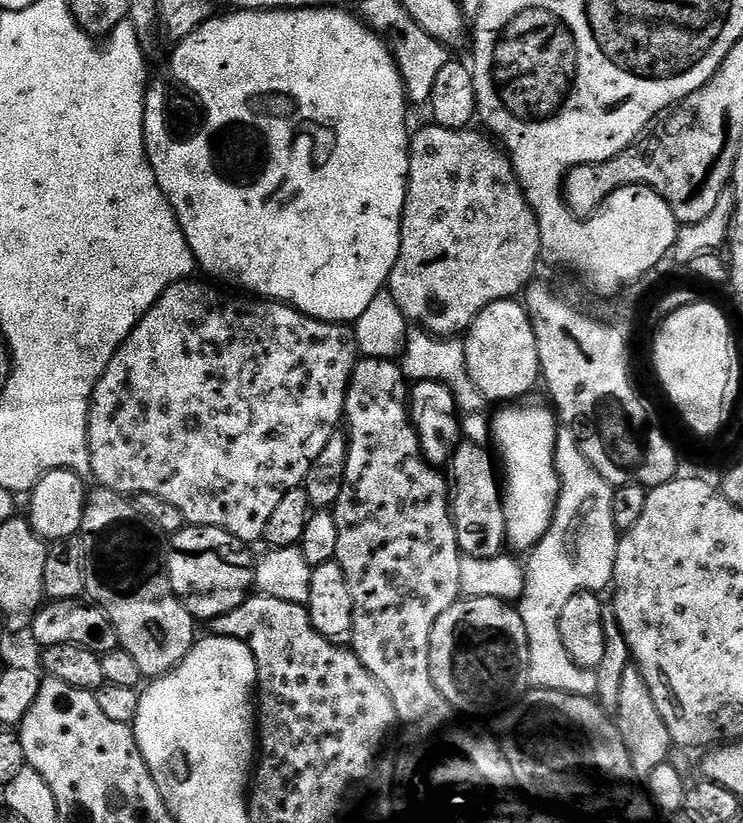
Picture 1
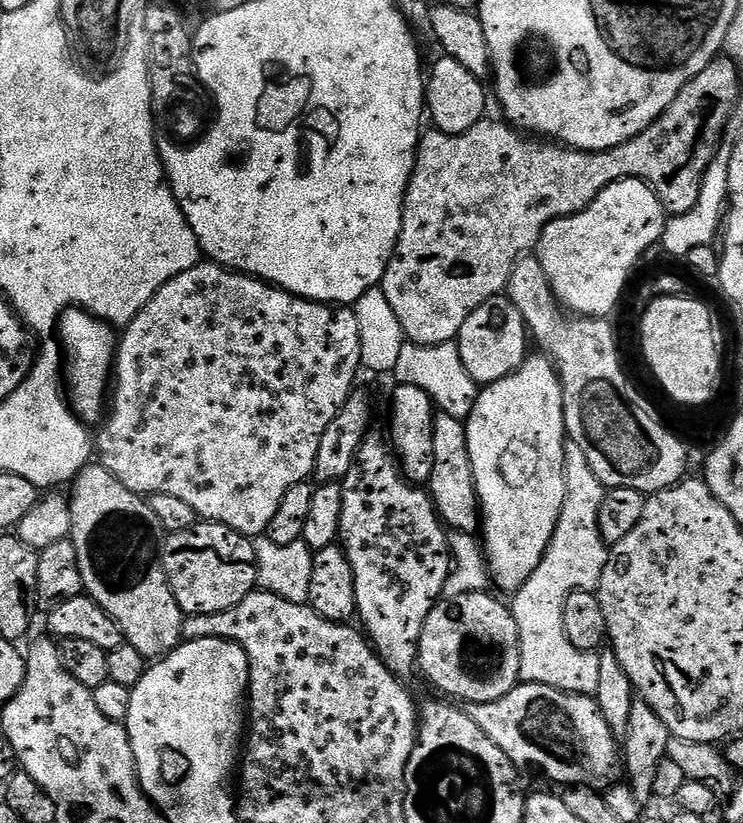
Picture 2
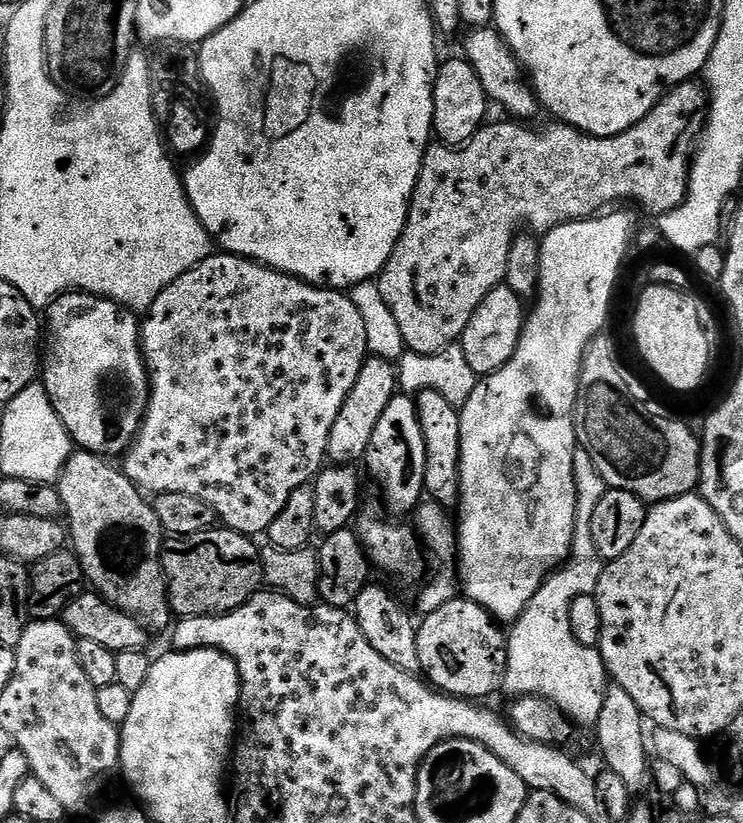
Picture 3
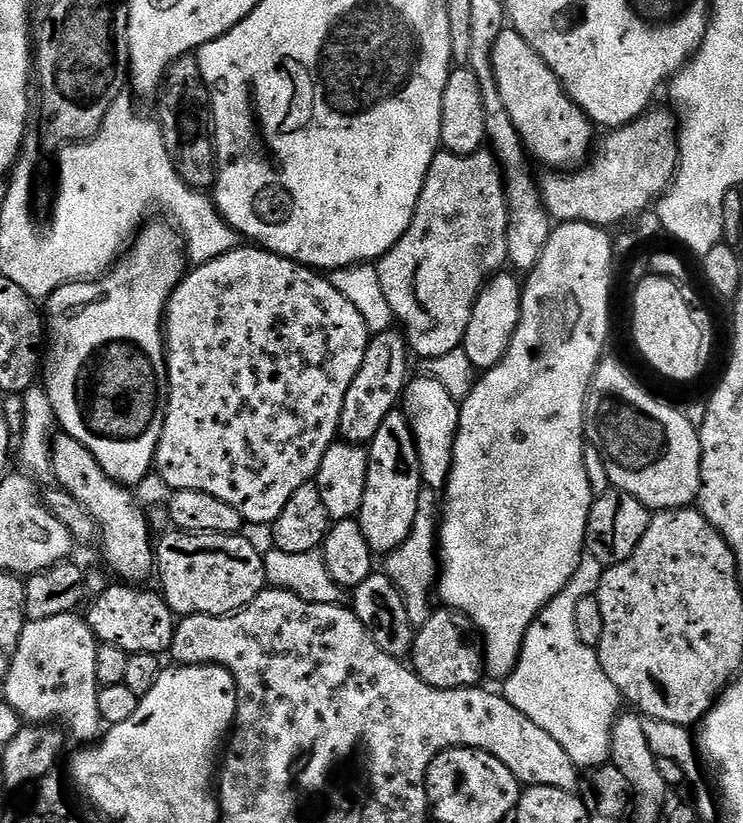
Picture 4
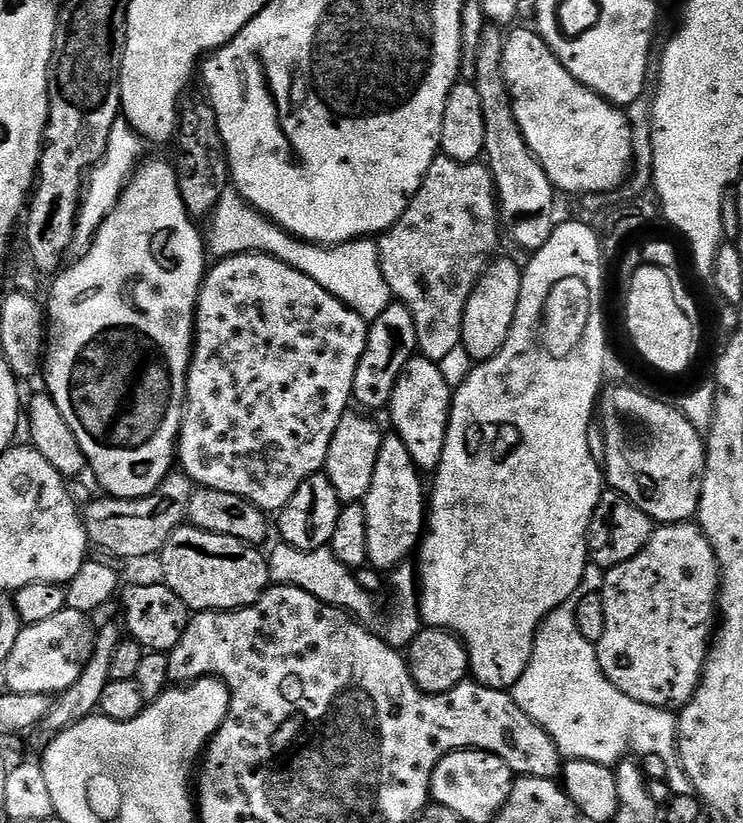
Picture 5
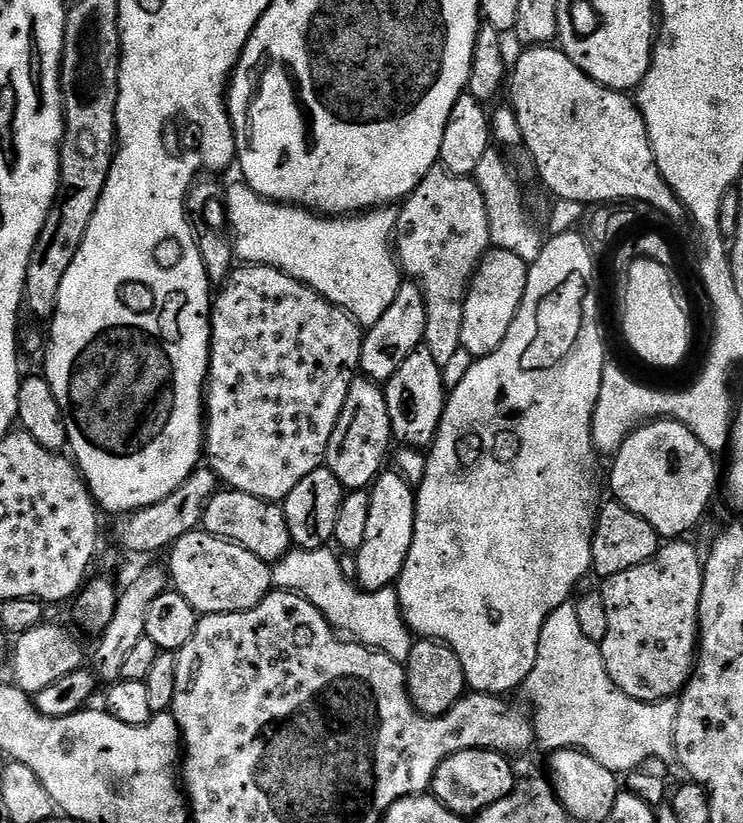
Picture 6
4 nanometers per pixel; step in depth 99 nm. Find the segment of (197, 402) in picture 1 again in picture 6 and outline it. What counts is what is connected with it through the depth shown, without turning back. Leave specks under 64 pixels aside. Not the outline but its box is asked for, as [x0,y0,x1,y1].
[204,264,364,502]

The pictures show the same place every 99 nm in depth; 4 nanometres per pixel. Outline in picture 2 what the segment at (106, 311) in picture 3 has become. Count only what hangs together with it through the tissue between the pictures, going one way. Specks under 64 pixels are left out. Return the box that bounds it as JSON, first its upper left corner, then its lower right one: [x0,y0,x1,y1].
[58,308,118,425]

